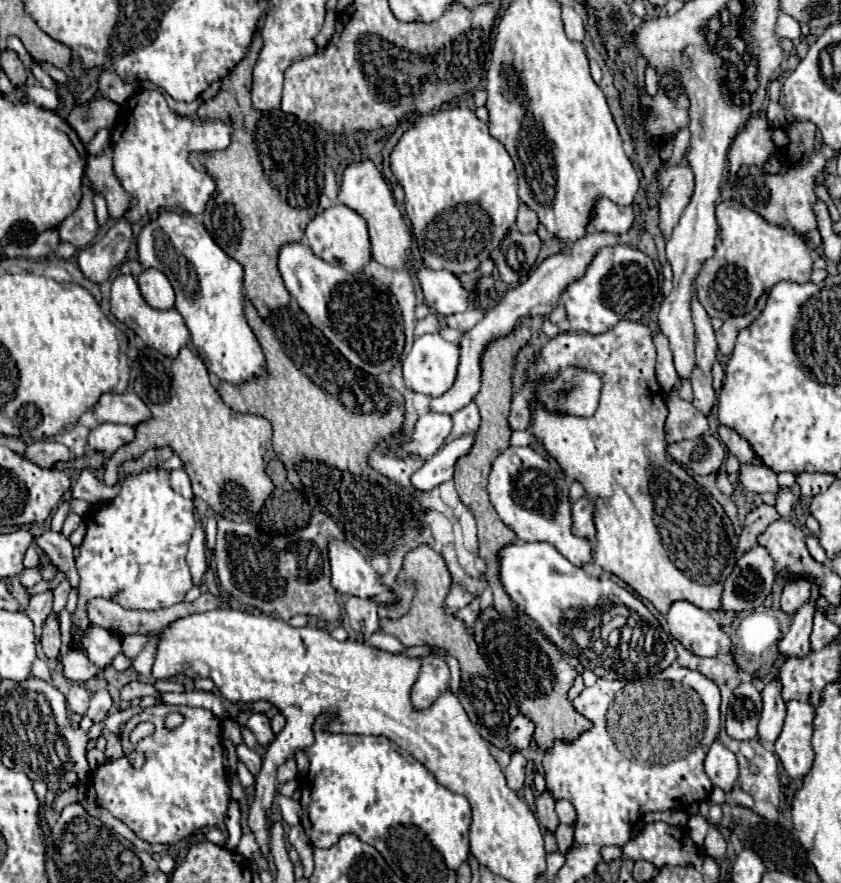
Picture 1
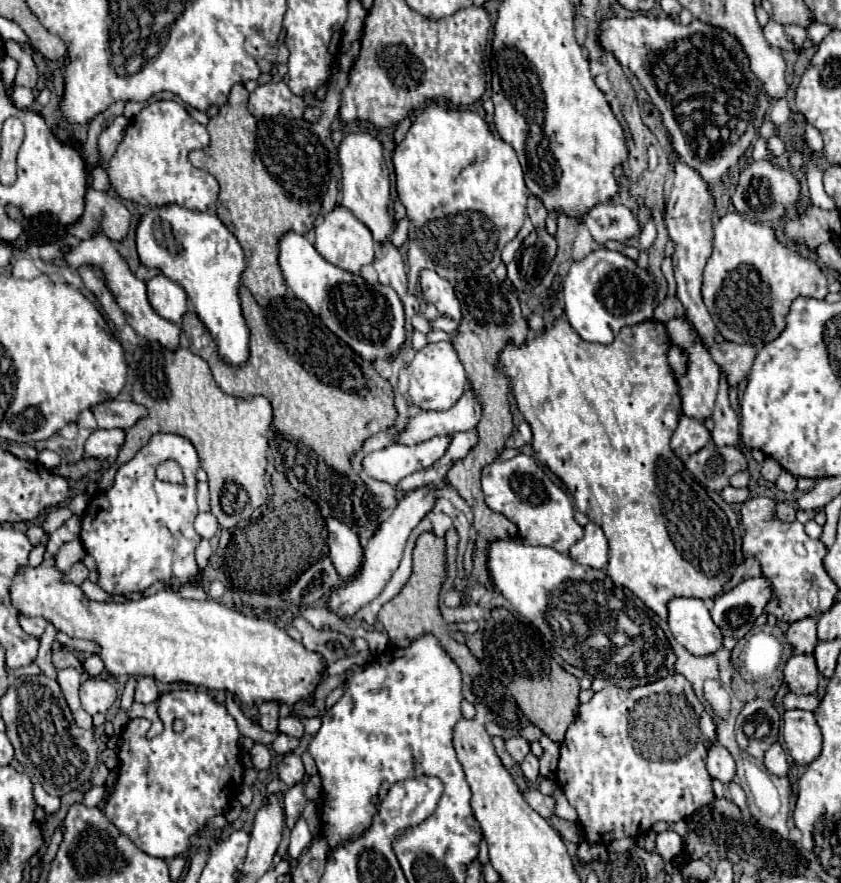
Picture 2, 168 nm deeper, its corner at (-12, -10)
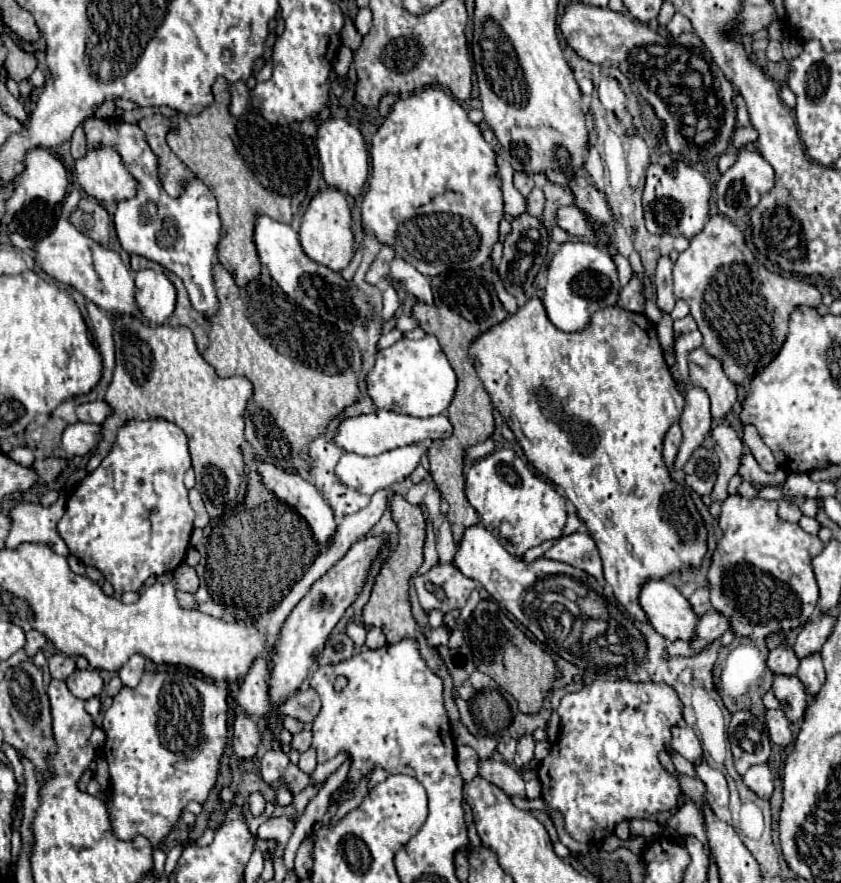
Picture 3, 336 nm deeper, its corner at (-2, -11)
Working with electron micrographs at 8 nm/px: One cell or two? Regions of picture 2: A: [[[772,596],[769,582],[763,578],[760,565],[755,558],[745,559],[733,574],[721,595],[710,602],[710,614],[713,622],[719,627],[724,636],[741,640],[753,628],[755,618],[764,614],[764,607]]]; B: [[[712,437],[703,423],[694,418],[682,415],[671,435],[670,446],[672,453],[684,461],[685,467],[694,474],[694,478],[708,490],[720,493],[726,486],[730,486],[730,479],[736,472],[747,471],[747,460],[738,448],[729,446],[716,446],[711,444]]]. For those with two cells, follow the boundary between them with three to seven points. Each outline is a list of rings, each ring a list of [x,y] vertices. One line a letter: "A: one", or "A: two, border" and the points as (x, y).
A: two, border (761, 575), (745, 579), (722, 593)
B: two, border (710, 444), (692, 453), (685, 461)

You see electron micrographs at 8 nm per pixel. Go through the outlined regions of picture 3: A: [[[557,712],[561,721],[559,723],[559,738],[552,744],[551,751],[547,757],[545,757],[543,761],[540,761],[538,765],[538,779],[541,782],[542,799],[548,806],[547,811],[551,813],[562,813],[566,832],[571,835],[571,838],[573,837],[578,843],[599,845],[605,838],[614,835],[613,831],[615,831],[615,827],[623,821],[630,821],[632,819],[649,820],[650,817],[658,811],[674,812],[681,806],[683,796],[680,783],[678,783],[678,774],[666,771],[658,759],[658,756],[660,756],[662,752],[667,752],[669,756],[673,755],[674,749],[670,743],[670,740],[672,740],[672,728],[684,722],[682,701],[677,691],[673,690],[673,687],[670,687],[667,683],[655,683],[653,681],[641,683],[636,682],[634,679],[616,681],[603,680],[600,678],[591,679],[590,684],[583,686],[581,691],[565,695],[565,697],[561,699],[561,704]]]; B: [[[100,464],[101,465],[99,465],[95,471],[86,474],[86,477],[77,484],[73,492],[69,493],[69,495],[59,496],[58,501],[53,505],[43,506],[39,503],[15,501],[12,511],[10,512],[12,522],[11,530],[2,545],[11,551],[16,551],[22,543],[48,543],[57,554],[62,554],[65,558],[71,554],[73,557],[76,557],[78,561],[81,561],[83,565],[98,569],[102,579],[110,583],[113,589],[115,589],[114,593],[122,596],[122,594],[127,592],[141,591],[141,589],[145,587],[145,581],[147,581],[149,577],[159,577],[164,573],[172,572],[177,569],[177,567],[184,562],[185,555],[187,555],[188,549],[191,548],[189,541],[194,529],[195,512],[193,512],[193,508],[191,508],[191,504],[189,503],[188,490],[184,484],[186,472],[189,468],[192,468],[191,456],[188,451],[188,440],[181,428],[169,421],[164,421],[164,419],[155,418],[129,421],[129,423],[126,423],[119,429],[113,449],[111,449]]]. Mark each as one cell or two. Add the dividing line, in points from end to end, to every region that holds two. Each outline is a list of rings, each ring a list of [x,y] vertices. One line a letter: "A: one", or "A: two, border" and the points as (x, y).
A: one
B: two, border (67, 495), (64, 513), (58, 520), (56, 528), (69, 553)

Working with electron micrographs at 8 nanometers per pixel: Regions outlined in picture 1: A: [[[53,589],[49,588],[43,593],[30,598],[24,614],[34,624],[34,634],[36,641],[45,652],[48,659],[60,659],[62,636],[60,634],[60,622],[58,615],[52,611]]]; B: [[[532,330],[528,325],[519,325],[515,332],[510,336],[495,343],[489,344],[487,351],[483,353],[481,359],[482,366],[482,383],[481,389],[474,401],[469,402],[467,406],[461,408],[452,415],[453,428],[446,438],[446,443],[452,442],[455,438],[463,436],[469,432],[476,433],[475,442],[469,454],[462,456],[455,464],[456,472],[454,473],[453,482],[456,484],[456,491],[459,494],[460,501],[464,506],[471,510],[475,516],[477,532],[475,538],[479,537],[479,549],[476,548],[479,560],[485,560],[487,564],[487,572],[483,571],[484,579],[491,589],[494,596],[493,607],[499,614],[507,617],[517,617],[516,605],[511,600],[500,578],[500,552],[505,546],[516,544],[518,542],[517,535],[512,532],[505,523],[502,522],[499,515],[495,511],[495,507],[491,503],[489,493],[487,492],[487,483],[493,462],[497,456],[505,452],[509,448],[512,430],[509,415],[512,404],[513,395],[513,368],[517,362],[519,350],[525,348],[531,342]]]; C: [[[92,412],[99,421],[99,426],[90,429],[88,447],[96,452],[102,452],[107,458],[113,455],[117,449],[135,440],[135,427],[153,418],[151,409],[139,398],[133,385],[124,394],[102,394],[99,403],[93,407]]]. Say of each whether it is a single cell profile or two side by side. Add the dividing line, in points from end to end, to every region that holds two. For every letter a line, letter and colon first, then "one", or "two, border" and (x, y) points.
A: two, border (52, 611), (43, 620), (39, 641)
B: two, border (473, 401), (476, 403), (479, 411), (479, 424), (475, 430), (476, 432)
C: two, border (99, 423), (120, 423), (134, 427)

